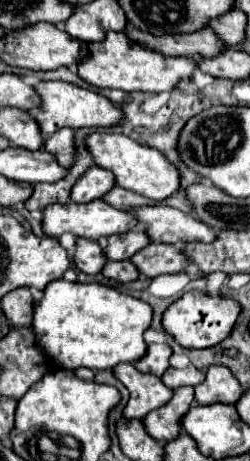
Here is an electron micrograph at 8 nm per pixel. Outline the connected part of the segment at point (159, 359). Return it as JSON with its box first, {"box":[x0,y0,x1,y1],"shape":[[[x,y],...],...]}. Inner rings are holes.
{"box":[136,344,172,378],"shape":[[[150,344],[146,356],[136,362],[136,368],[140,372],[148,372],[148,374],[154,374],[160,378],[166,372],[166,368],[170,366],[170,362],[168,362],[170,354],[172,354],[172,348],[168,344]]]}

